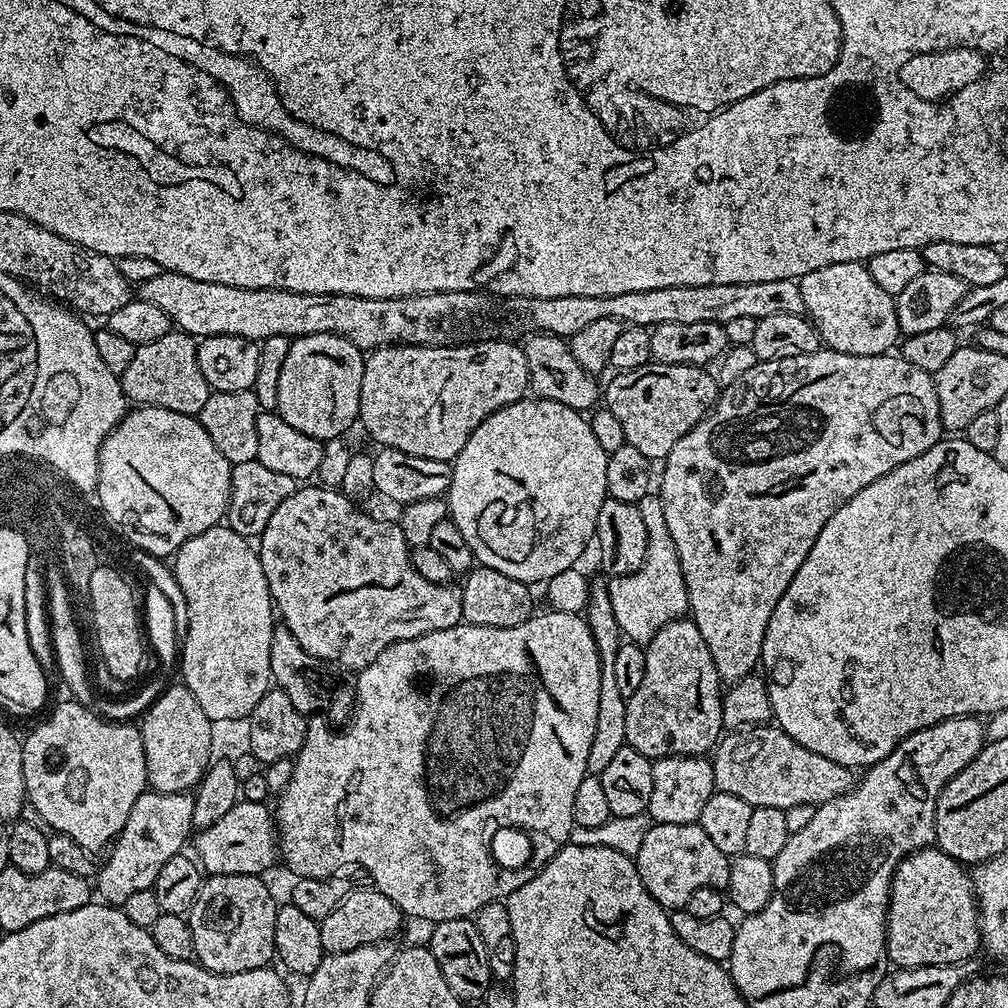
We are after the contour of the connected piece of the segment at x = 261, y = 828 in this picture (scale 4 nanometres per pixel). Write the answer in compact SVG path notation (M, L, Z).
M241 799L237 802L232 809L228 813L226 813L223 818L218 818L218 822L214 822L214 826L206 826L205 828L199 829L195 833L194 836L194 844L196 840L196 852L194 851L195 859L198 861L201 869L208 876L225 876L226 874L242 874L243 876L260 876L264 874L264 871L267 870L268 867L271 866L275 860L278 860L278 848L277 845L274 843L274 816L273 813L270 811L269 805L267 803L263 804L255 804L254 802L250 802L246 799Z

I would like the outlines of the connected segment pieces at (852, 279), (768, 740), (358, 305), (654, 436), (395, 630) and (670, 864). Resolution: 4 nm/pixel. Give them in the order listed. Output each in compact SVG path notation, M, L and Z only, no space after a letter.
M834 262L822 270L810 270L801 276L802 306L821 341L831 351L855 356L883 356L891 353L901 339L896 313L896 298L886 294L874 278L870 278L867 263Z
M778 726L729 731L717 743L710 759L714 770L716 791L734 794L736 797L742 798L742 802L746 802L752 809L762 806L786 809L803 804L819 806L836 796L846 794L854 783L853 769L842 766L838 762L830 762L830 758L822 758L822 754L814 754L814 750L806 750L806 746L794 742L794 738L790 738L790 734L786 734Z
M163 270L158 278L150 278L150 282L138 285L138 296L166 310L179 331L197 338L230 334L259 342L271 336L295 338L310 334L334 334L346 338L346 342L361 350L387 348L393 344L439 345L440 332L448 332L459 324L468 324L475 316L486 315L494 303L493 297L483 292L427 292L421 296L402 298L358 298L350 294L302 294L281 288L239 288L222 286L218 282L198 282L198 278L186 278L186 274Z
M650 362L638 370L629 372L616 372L613 380L609 382L608 389L603 389L603 403L618 418L618 423L622 425L624 443L634 446L634 450L639 450L646 454L646 458L653 462L662 462L670 454L674 442L682 438L692 427L699 422L716 403L718 395L718 383L714 377L708 373L709 369L695 364L657 364Z
M312 486L297 487L296 492L274 510L270 522L266 522L266 530L258 537L262 574L266 574L275 611L279 619L280 616L284 619L281 620L283 627L298 638L302 650L341 670L359 670L374 662L374 658L394 642L461 623L460 588L452 588L451 583L426 582L426 578L414 570L409 546L395 519L379 520L363 512L357 501L349 500L335 487L308 487Z
M698 822L694 824L653 823L642 839L641 848L634 859L638 874L642 878L642 886L646 886L646 890L650 890L654 899L669 910L683 909L688 903L690 894L694 894L694 890L698 890L702 886L720 888L727 885L728 882L729 857L724 856L722 850L718 850L718 846L714 846L714 842L710 842L706 830L702 830L702 826Z

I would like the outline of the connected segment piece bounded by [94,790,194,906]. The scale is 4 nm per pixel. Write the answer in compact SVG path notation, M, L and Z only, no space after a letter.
M145 790L134 802L126 826L117 834L110 845L108 857L99 865L94 877L94 888L103 903L122 906L126 898L138 894L138 890L151 888L162 871L162 866L170 858L185 851L184 843L189 843L193 835L192 819L194 818L194 795L186 792L153 792Z

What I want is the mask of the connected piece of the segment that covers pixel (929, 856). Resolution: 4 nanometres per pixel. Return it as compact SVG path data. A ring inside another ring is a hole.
M921 848L918 852L911 852L907 858L896 867L896 873L892 879L892 889L888 895L888 958L896 968L921 968L927 964L959 964L963 965L964 960L968 960L982 948L980 939L980 909L976 907L976 894L972 887L972 877L969 869L960 861L950 858L939 848Z

